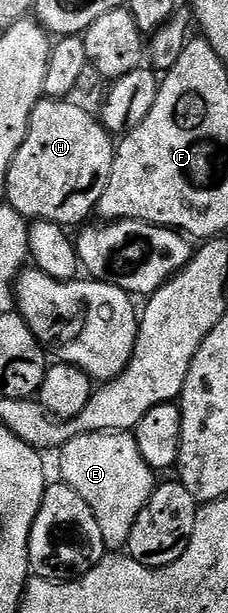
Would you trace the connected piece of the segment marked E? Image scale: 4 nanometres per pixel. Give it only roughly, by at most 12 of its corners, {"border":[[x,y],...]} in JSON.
{"border":[[132,434],[60,448],[60,478],[128,548],[155,473]]}

